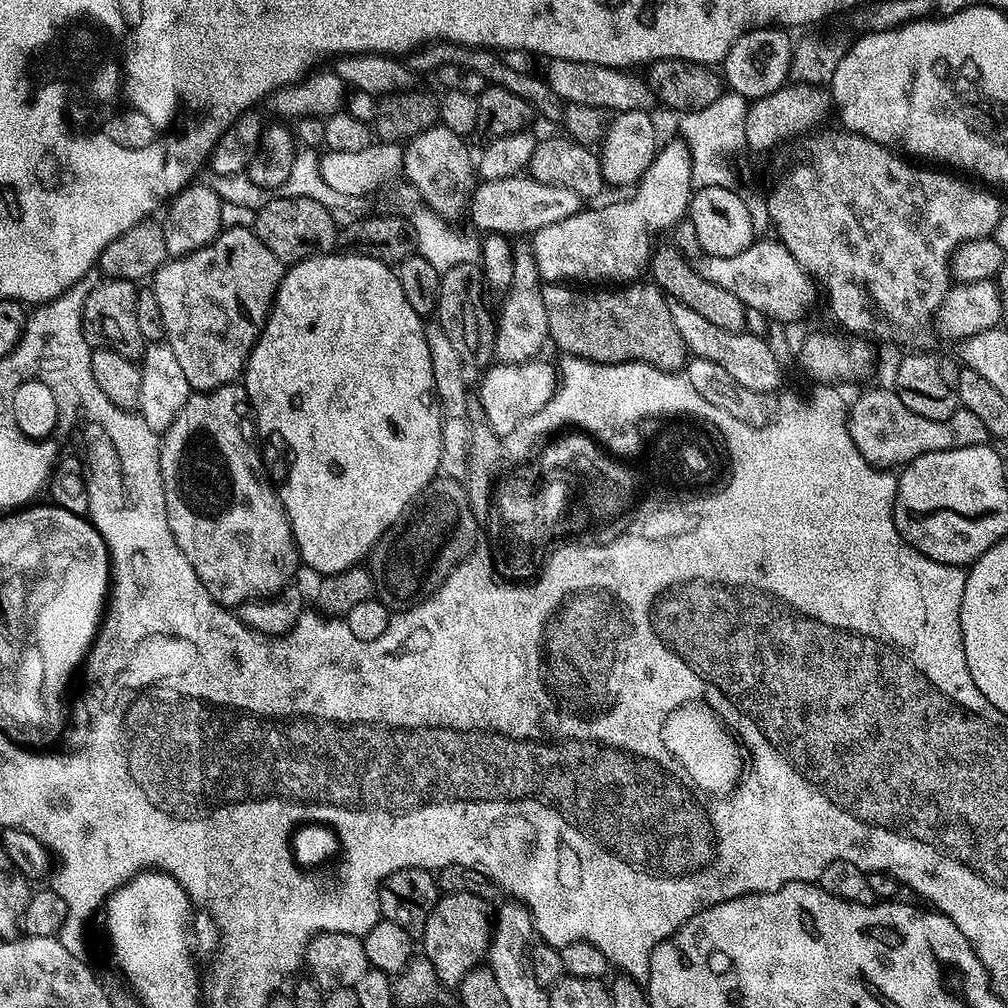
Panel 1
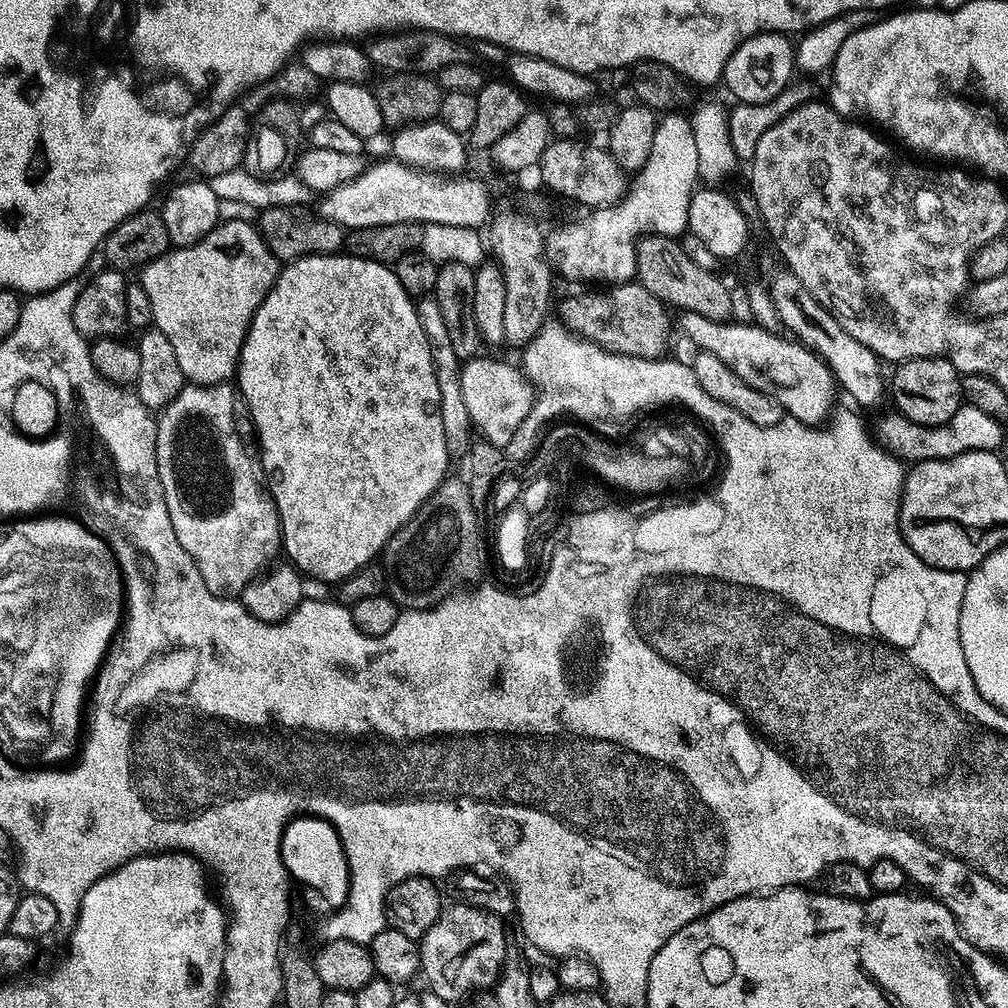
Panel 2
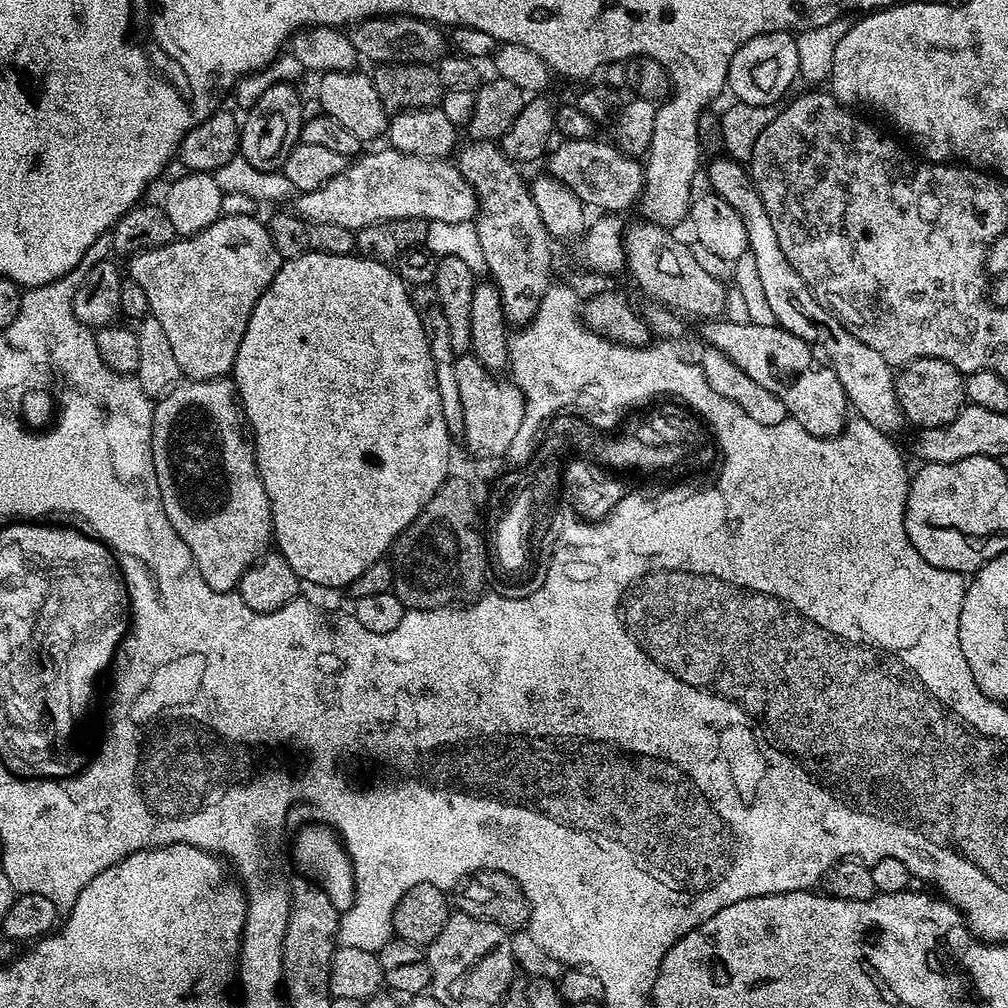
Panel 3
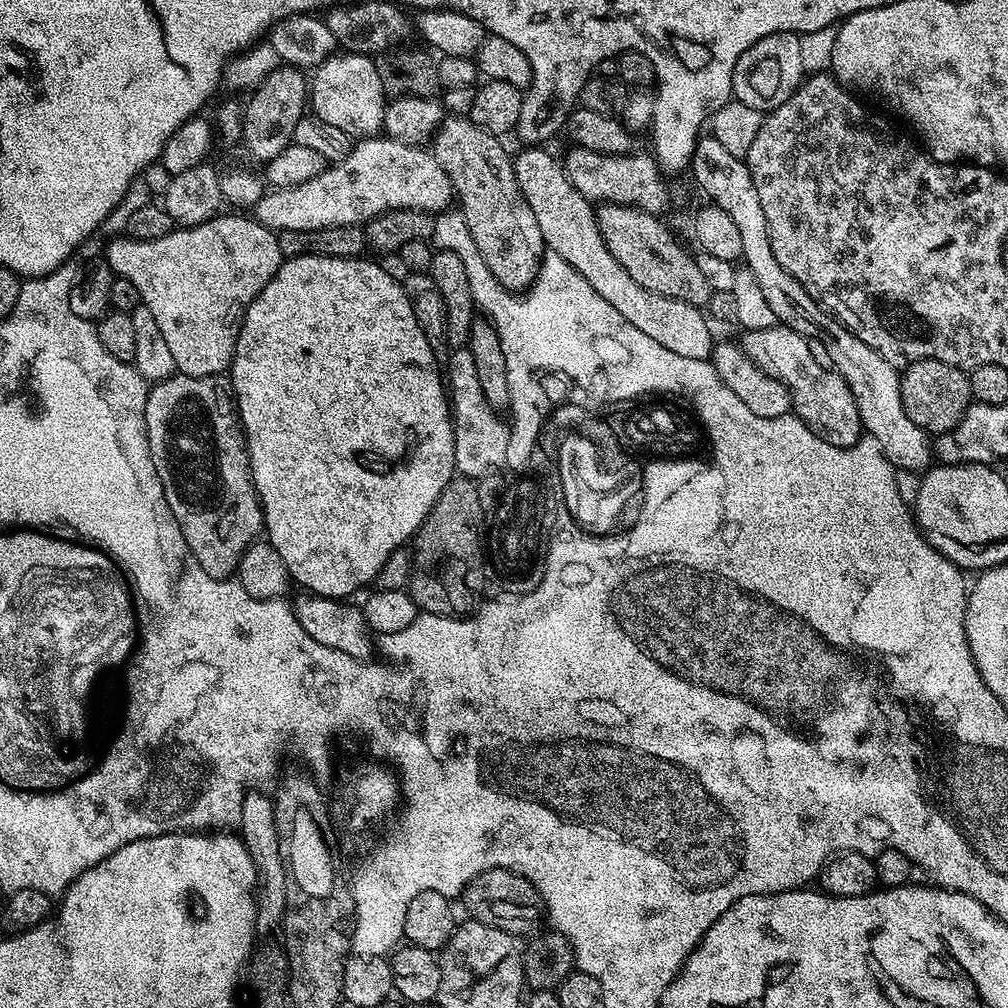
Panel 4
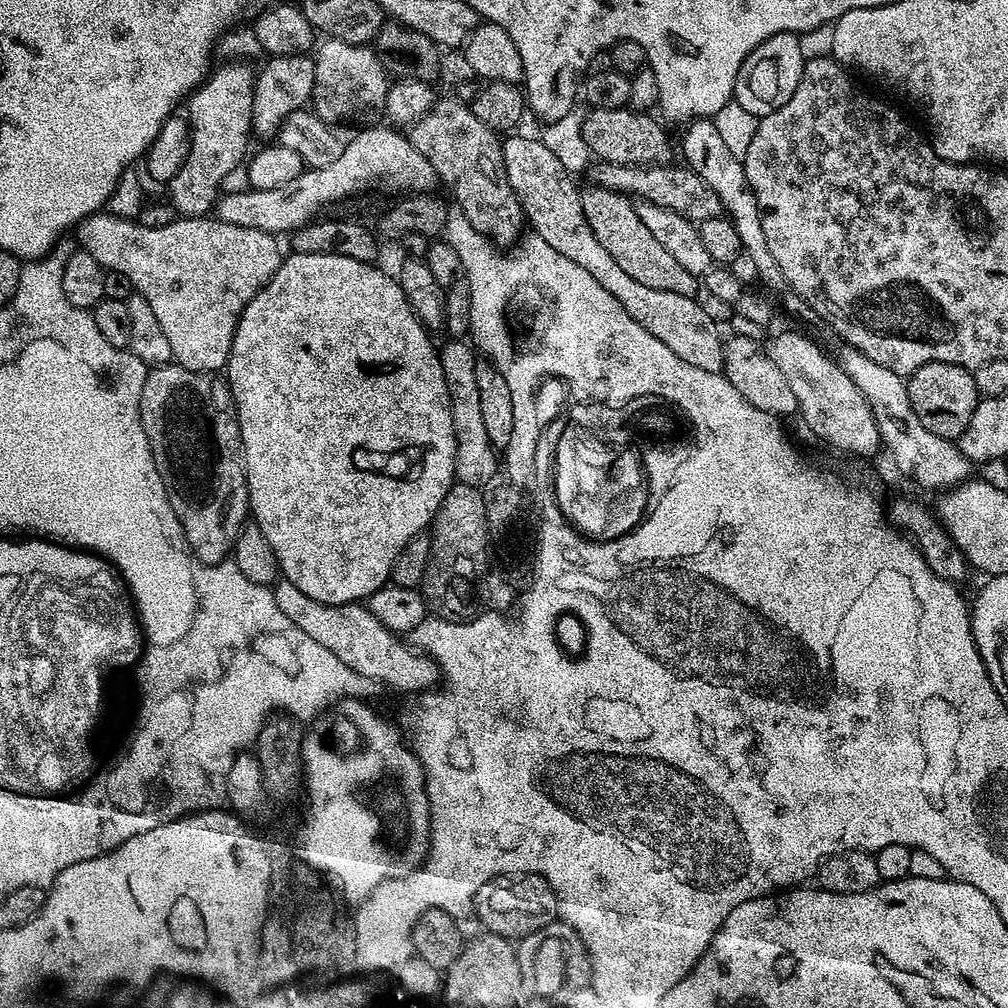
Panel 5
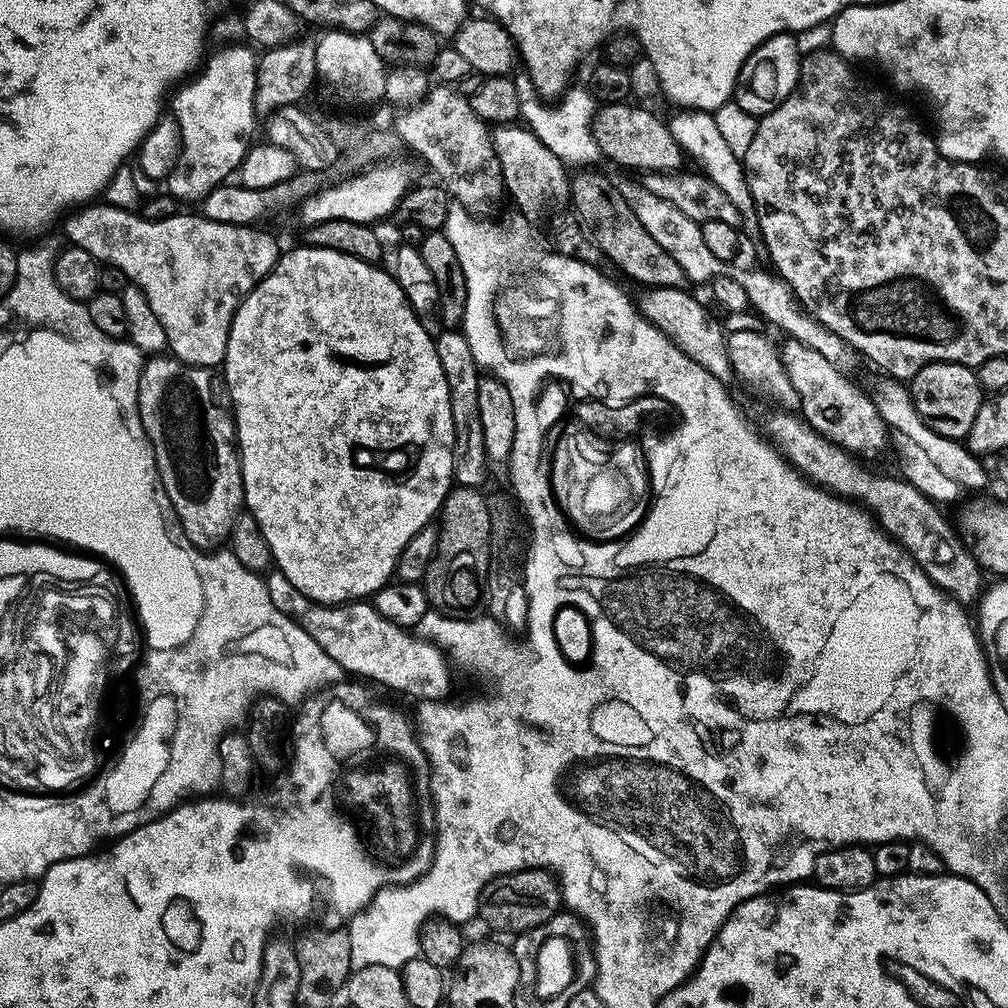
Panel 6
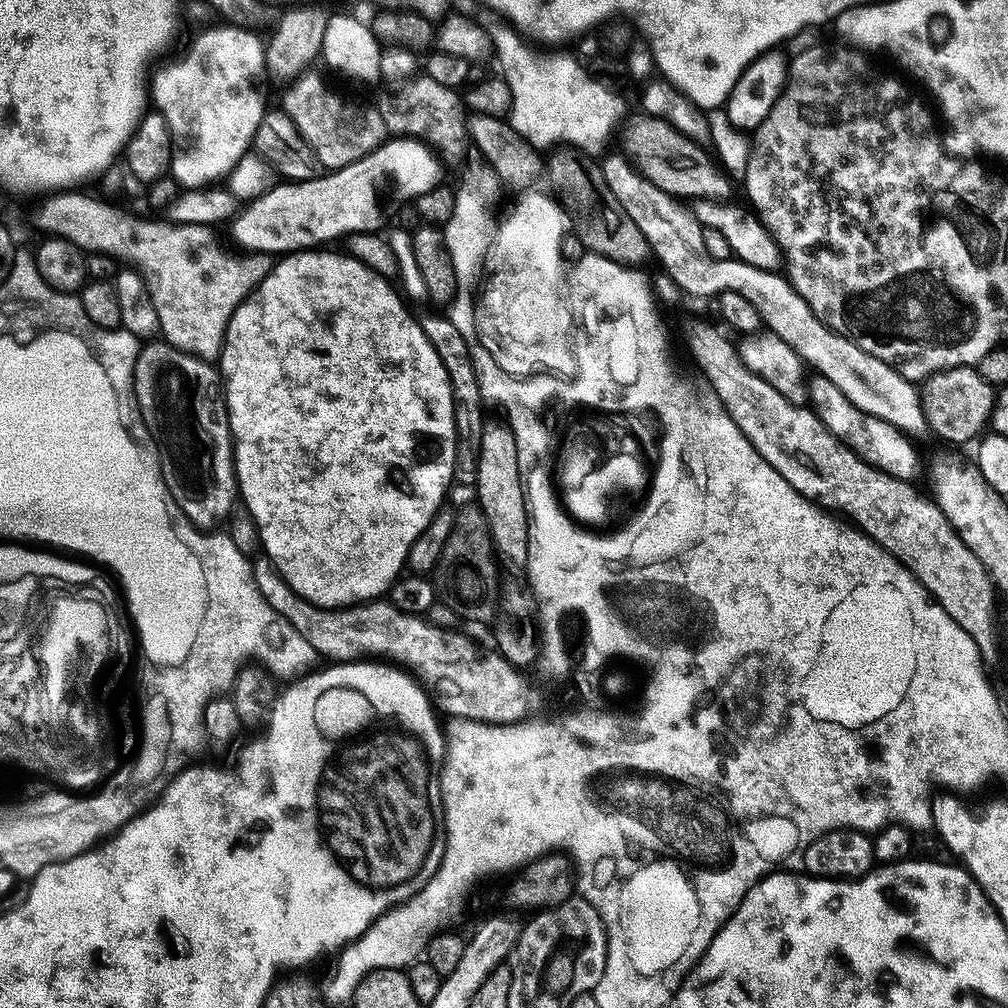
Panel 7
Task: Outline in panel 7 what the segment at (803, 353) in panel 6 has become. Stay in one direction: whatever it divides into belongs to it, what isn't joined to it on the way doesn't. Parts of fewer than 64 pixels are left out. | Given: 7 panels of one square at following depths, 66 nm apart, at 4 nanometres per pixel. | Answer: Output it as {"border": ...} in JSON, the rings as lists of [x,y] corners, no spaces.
{"border":[[[816,374],[807,381],[806,396],[812,411],[826,426],[826,430],[837,436],[856,456],[899,480],[912,482],[917,479],[916,470],[920,462],[911,444],[913,441],[899,428],[882,418],[874,418],[874,414],[858,410],[858,406],[854,406],[854,402],[850,402],[850,398],[846,398],[846,394],[842,394],[842,390],[838,390],[838,386],[834,386],[834,382],[825,376]]]}

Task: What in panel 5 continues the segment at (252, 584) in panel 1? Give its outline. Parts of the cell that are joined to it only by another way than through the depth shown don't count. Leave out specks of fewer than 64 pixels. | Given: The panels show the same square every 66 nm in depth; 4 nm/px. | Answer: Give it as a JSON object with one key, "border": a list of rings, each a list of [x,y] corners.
{"border":[[[169,362],[149,371],[140,395],[140,421],[148,435],[168,501],[174,506],[174,514],[188,539],[192,555],[203,564],[219,564],[231,553],[237,534],[250,516],[240,425],[236,422],[234,405],[225,385],[212,380],[215,379],[209,373],[186,370],[178,363]]]}

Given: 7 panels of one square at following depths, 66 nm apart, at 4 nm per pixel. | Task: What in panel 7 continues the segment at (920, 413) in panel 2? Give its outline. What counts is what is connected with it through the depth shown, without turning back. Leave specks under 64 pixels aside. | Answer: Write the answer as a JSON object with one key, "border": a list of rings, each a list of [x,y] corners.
{"border":[[[975,367],[944,368],[923,381],[918,391],[922,414],[928,423],[928,432],[941,436],[946,443],[964,444],[967,440],[975,441],[989,427],[997,389],[986,383]]]}

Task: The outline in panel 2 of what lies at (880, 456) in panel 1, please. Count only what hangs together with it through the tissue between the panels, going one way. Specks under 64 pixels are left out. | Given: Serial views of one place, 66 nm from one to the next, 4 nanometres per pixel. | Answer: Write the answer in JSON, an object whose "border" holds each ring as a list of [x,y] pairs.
{"border":[[[964,402],[947,424],[938,426],[922,426],[918,422],[910,422],[901,412],[889,410],[885,416],[876,420],[875,443],[901,462],[919,462],[922,460],[945,460],[967,452],[996,452],[1006,439],[1005,425],[994,419],[978,406]]]}

